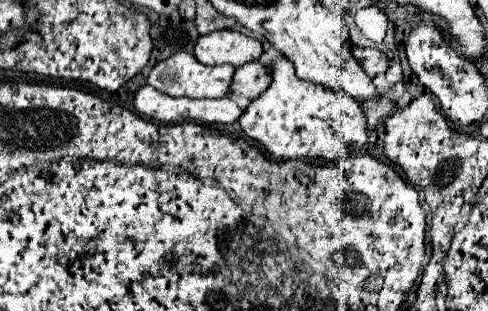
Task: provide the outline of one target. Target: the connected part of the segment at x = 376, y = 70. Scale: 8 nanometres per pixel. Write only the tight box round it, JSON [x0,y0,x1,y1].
[352,47,390,77]

